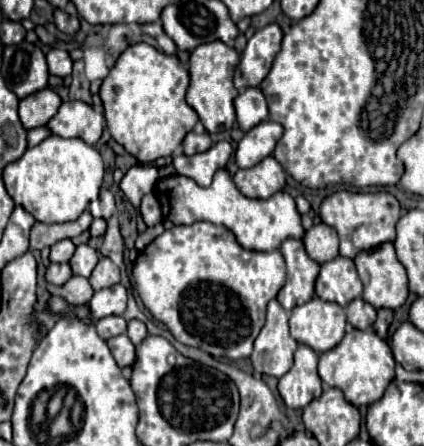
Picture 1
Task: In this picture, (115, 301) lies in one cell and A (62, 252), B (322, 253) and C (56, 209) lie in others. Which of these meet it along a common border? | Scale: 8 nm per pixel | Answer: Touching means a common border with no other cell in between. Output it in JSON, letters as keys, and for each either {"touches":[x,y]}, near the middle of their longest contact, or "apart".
{"A":"apart","B":"apart","C":"apart"}

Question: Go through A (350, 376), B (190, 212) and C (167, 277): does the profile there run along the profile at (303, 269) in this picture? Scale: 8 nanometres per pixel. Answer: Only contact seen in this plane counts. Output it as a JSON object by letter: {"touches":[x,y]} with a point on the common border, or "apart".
{"A":"apart","B":{"touches":[287,238]},"C":{"touches":[285,270]}}

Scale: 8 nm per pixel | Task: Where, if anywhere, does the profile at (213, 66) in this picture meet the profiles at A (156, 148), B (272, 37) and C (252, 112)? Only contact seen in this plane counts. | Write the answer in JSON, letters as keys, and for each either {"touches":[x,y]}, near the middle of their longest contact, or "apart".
{"A":{"touches":[185,95]},"B":{"touches":[234,73]},"C":{"touches":[235,108]}}

